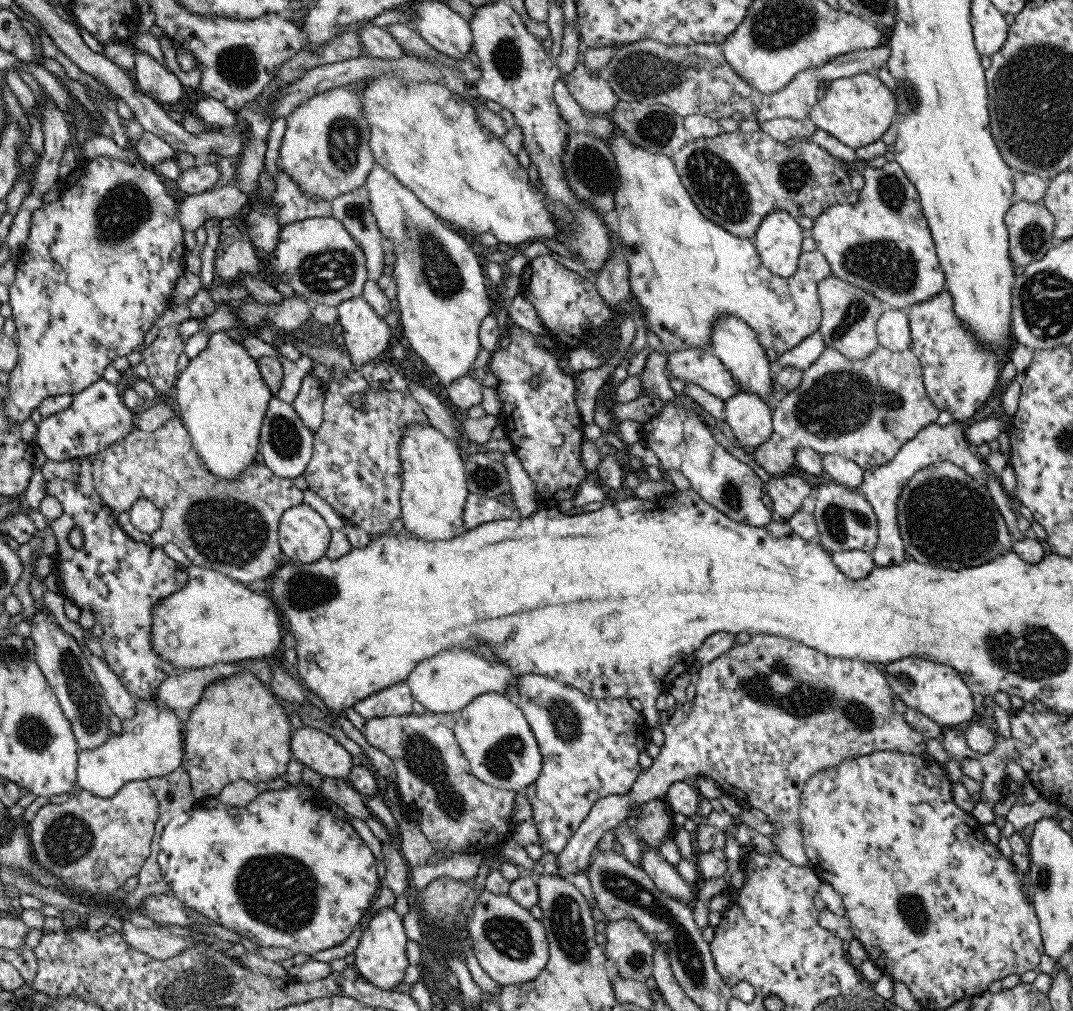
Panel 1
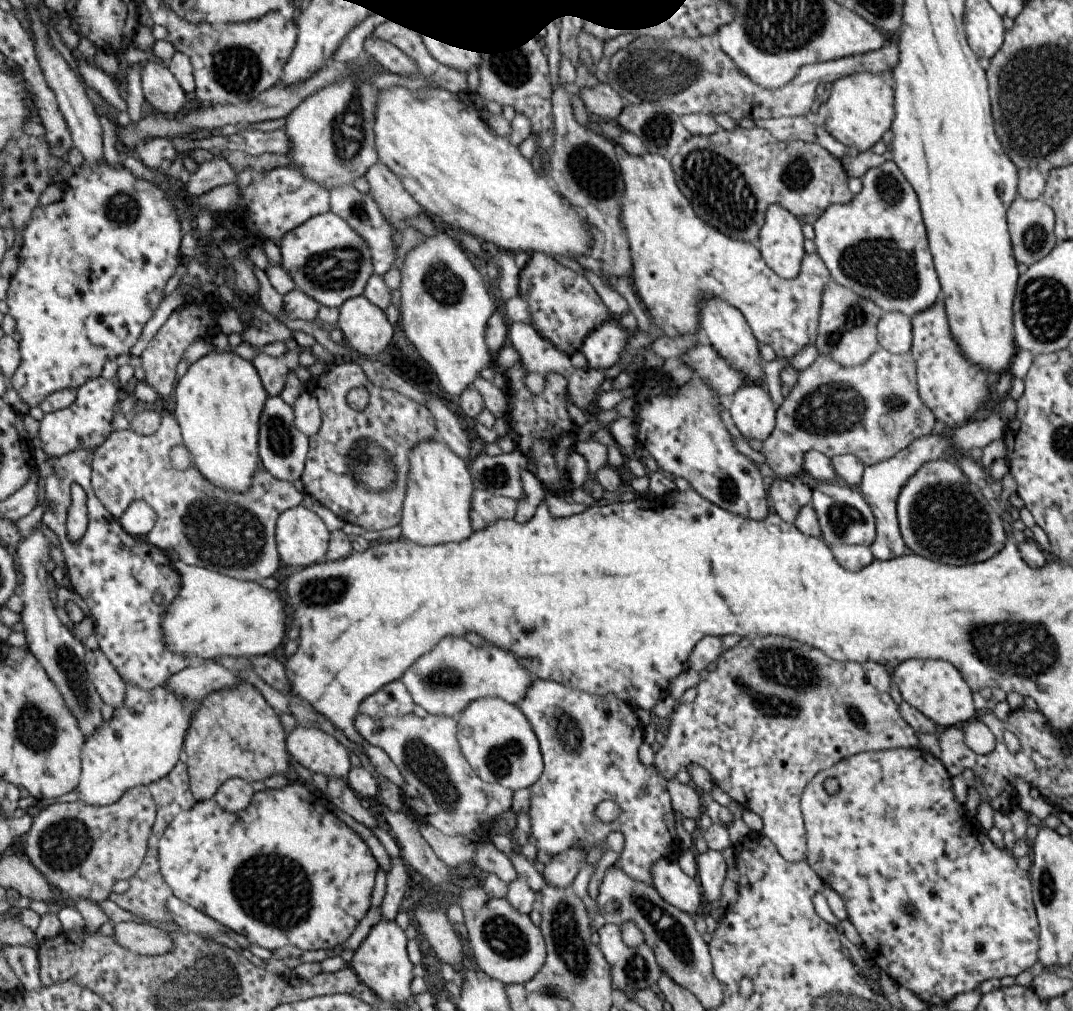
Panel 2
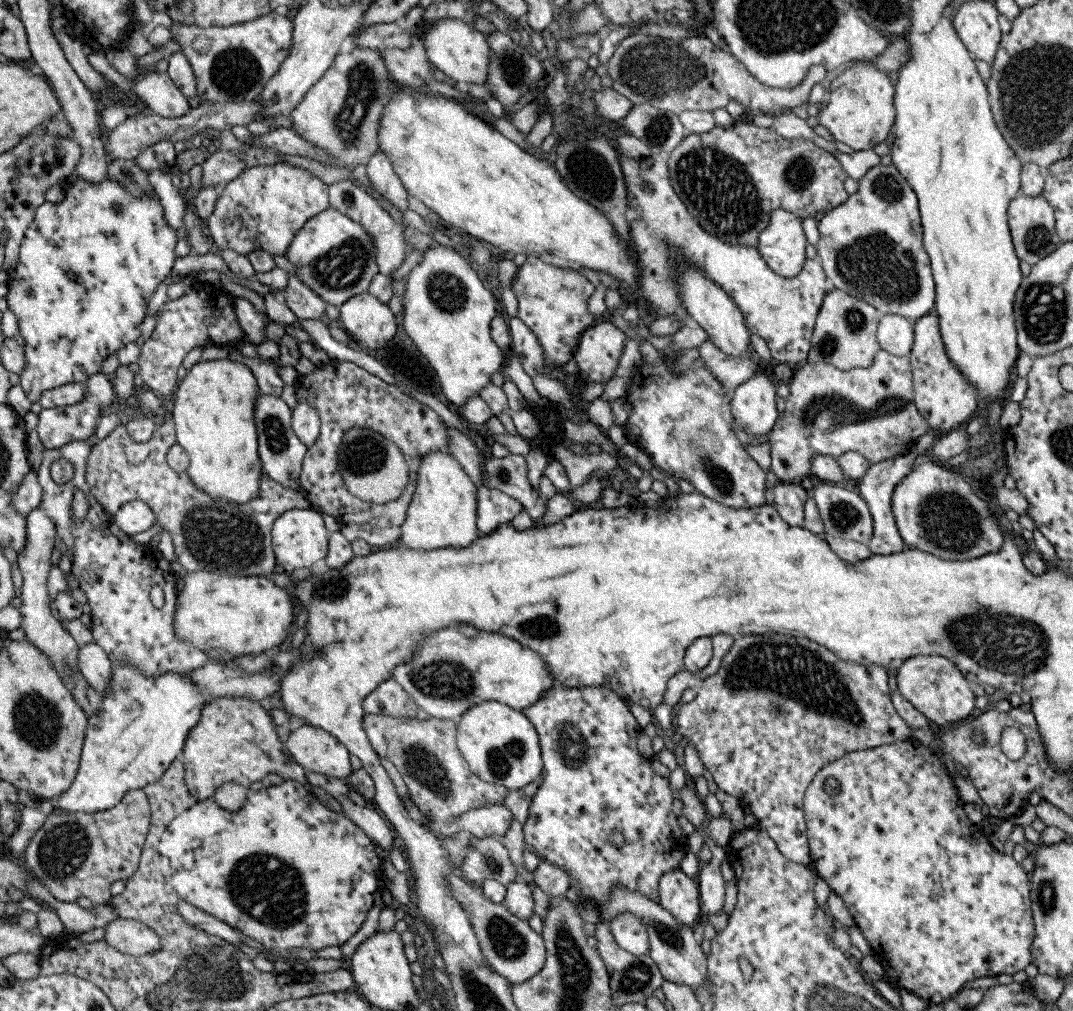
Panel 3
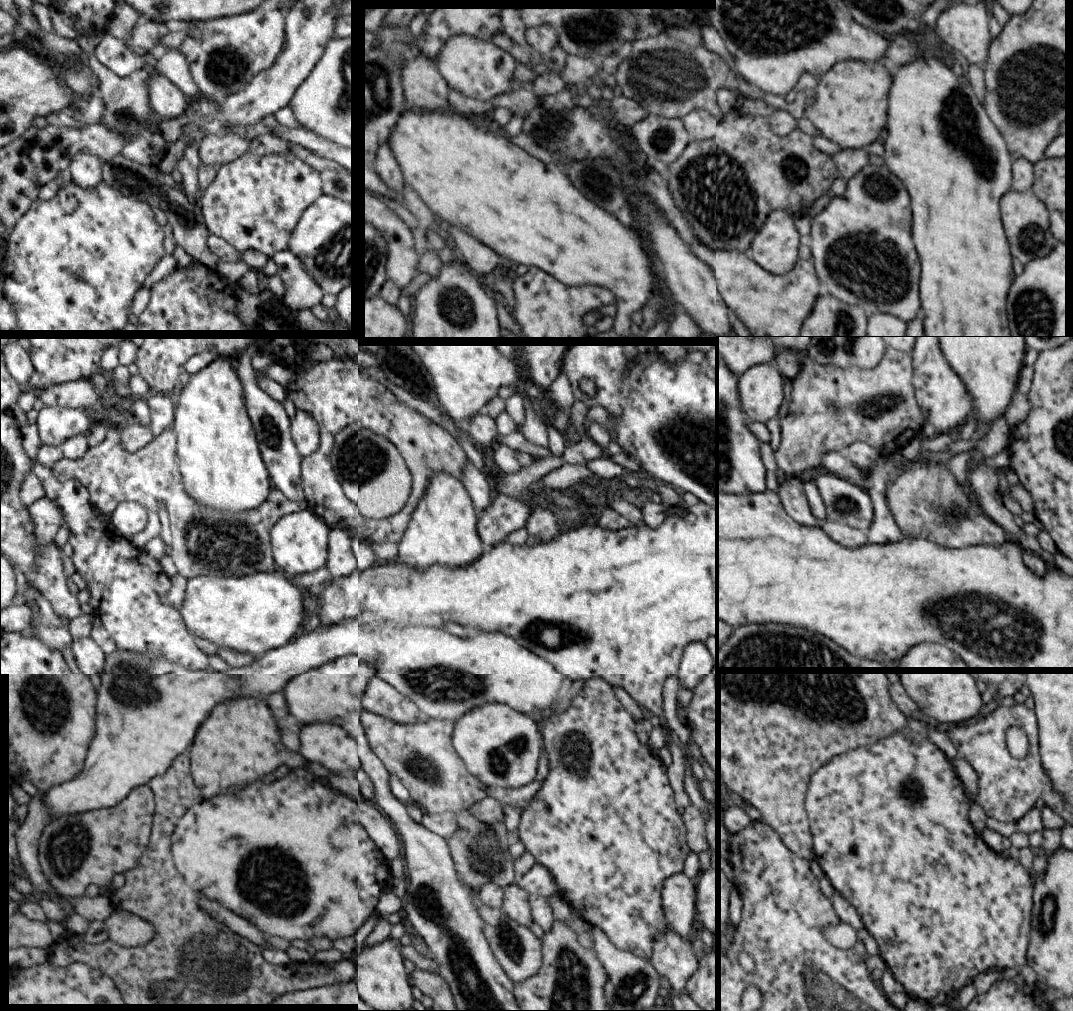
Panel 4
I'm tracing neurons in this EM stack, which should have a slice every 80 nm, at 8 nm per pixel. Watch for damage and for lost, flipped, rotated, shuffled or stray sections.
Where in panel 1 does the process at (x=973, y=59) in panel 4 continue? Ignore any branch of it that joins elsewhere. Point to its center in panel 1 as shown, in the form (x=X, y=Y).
(x=989, y=28)

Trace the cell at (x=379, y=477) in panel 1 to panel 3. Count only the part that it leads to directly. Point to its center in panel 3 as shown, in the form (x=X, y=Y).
(x=349, y=398)

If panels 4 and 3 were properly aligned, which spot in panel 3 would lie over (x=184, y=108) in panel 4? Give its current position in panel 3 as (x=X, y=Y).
(x=191, y=116)

